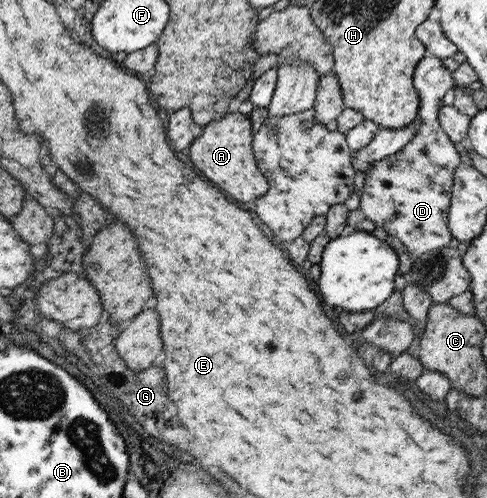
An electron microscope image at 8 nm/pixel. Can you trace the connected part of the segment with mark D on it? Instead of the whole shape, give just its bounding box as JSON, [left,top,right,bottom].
[358,55,460,258]

